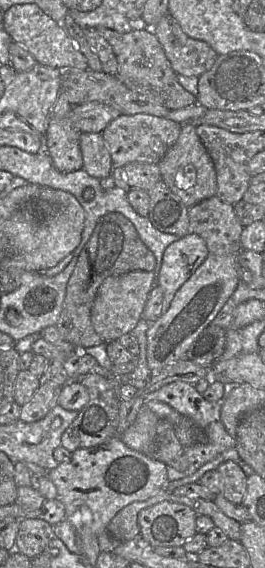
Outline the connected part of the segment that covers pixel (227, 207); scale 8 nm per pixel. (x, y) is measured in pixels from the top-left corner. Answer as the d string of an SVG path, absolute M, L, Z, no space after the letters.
M215 195L190 207L188 218L190 233L201 236L210 253L235 256L238 259L243 250L241 246L243 226L239 222L233 205L222 201Z

